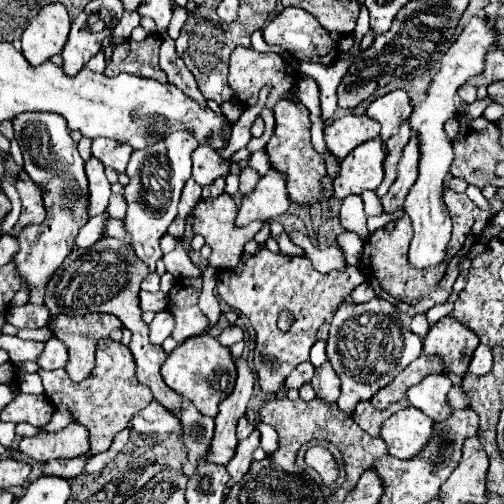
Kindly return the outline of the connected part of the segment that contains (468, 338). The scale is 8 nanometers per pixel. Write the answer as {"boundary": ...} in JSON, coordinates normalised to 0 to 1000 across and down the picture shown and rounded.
{"boundary":[[[881,627],[865,643],[857,643],[853,659],[841,671],[841,698],[869,702],[881,710],[889,738],[905,746],[921,746],[933,710],[952,683],[944,659],[921,651],[901,627]]]}

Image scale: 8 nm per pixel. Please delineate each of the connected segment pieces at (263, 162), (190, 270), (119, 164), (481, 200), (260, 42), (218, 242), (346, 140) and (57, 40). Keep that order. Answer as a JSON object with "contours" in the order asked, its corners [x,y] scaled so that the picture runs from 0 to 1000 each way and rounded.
{"contours":[[[[526,294],[516,296],[498,308],[494,331],[504,333],[516,349],[524,349],[538,335]]],[[[353,484],[337,504],[321,508],[321,520],[325,520],[329,536],[341,540],[345,548],[389,548],[389,552],[401,548],[401,536],[381,524],[381,516],[369,504],[369,496],[361,492],[361,484]]],[[[190,274],[183,278],[183,306],[198,313],[210,329],[226,333],[230,341],[250,341],[254,317],[262,310],[262,294],[254,286],[218,274]]],[[[933,369],[933,373],[925,377],[925,389],[929,389],[940,405],[948,405],[956,417],[968,417],[968,413],[972,413],[972,401],[960,393],[960,385],[956,385],[956,377],[952,377],[952,373]]],[[[520,63],[500,67],[500,95],[504,95],[504,99],[516,99],[516,103],[544,103],[552,107],[565,105],[565,99],[560,93],[528,87],[524,75],[520,75]]],[[[440,385],[433,393],[413,393],[413,397],[397,397],[393,409],[385,413],[385,433],[381,433],[381,456],[385,464],[397,464],[409,472],[409,484],[421,488],[421,504],[413,512],[417,528],[433,532],[433,536],[444,536],[444,532],[456,532],[464,536],[476,516],[480,516],[480,500],[484,500],[484,484],[492,476],[500,476],[508,468],[508,460],[520,452],[520,440],[500,440],[492,448],[468,448],[464,437],[468,437],[468,421],[472,421],[472,409],[464,405],[460,389],[456,385]]],[[[690,226],[643,254],[647,290],[671,313],[690,310],[706,290],[750,270],[754,270],[754,242],[730,234],[726,226],[722,230]]],[[[127,8],[87,12],[44,67],[44,107],[63,131],[119,107],[139,63],[139,36]]]]}

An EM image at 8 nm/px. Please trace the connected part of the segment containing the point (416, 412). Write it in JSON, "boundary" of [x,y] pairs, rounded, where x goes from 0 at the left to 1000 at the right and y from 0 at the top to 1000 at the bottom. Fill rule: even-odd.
{"boundary":[[[813,806],[790,813],[758,841],[754,869],[766,873],[770,893],[782,909],[813,913],[841,889],[841,881],[849,881],[857,849],[861,833],[853,825],[841,825],[833,810]]]}

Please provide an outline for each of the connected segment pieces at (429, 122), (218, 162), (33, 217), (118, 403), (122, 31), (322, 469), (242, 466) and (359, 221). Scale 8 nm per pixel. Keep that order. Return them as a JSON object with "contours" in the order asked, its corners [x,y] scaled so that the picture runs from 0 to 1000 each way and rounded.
{"contours":[[[[940,32],[921,56],[921,63],[909,71],[909,79],[877,111],[877,135],[857,155],[857,167],[849,175],[849,194],[825,206],[813,230],[817,258],[829,258],[833,266],[837,313],[833,313],[833,337],[829,337],[833,345],[829,345],[825,365],[813,373],[806,389],[802,421],[813,429],[817,452],[821,452],[810,516],[829,536],[849,536],[885,520],[889,480],[897,472],[897,429],[877,397],[877,381],[881,381],[881,361],[893,345],[889,333],[897,329],[901,302],[897,302],[897,282],[889,278],[881,262],[881,242],[901,234],[905,226],[909,175],[960,139],[960,107],[968,103],[972,87],[984,87],[984,79],[988,79],[988,63],[980,56],[980,44],[972,48],[972,36],[964,32]]],[[[393,290],[389,302],[381,306],[381,349],[397,369],[413,369],[421,365],[429,353],[437,349],[452,349],[456,341],[456,325],[468,325],[476,317],[484,317],[488,310],[496,310],[496,302],[488,294],[472,298],[468,306],[460,306],[456,317],[440,313],[425,294],[417,290]]],[[[52,341],[36,345],[32,377],[44,397],[44,425],[40,425],[36,444],[24,456],[24,468],[32,468],[52,444],[79,444],[91,433],[91,413],[87,413],[79,369],[71,361],[63,361]]],[[[218,671],[194,679],[190,730],[171,754],[143,758],[127,730],[75,734],[75,742],[83,746],[91,786],[103,794],[111,813],[139,813],[151,837],[179,853],[179,893],[190,901],[214,893],[226,865],[242,857],[258,841],[258,833],[306,794],[298,770],[282,766],[270,754],[270,718],[262,714],[258,690]]],[[[270,20],[260,24],[248,22],[242,36],[226,54],[226,60],[222,60],[222,67],[204,79],[200,97],[208,99],[216,87],[220,87],[226,73],[246,73],[246,77],[258,75],[264,56],[276,50],[278,30],[274,24]]],[[[619,885],[607,897],[607,921],[615,929],[623,929],[635,944],[643,964],[659,964],[671,948],[671,921],[667,909],[659,905],[659,897],[643,885]]],[[[504,853],[492,869],[476,873],[472,877],[472,889],[468,889],[468,901],[464,909],[452,917],[452,937],[456,937],[456,956],[452,956],[452,968],[464,964],[468,956],[480,952],[480,944],[492,937],[496,929],[496,917],[500,917],[500,897],[516,885],[516,857]]],[[[687,389],[679,397],[675,444],[687,456],[706,460],[718,476],[726,476],[726,468],[730,468],[730,456],[726,456],[726,425],[722,425],[722,401],[718,401],[714,389]]]]}

